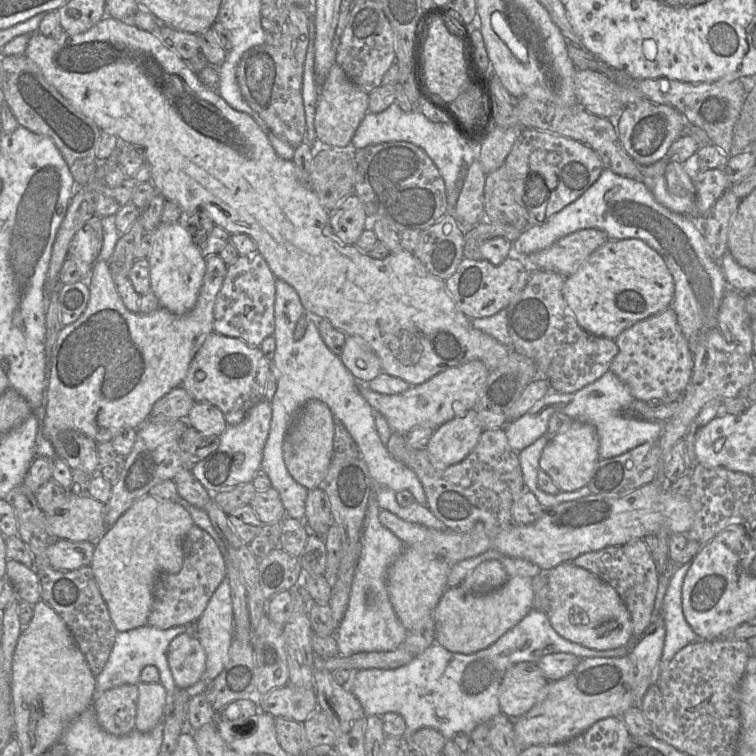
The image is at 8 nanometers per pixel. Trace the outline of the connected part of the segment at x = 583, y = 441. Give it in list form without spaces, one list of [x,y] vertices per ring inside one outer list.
[[[572,420],[566,429],[550,437],[539,461],[539,468],[545,471],[562,492],[579,490],[589,483],[599,458],[599,438],[595,426]]]

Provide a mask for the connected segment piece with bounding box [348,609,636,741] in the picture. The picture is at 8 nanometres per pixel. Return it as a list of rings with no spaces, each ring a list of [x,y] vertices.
[[[532,609],[517,625],[502,635],[488,648],[473,654],[454,653],[435,643],[423,653],[416,656],[410,663],[395,669],[361,669],[350,670],[351,677],[348,680],[348,689],[361,703],[368,715],[382,716],[388,712],[400,714],[406,723],[406,731],[403,737],[408,741],[413,734],[424,727],[430,727],[439,731],[446,740],[452,740],[457,733],[470,732],[482,723],[488,723],[494,716],[501,713],[498,689],[502,678],[509,667],[519,662],[534,662],[544,655],[552,653],[572,653],[580,659],[586,657],[622,657],[628,655],[631,646],[636,641],[632,639],[630,645],[611,650],[590,649],[575,642],[571,642],[560,636],[551,626],[545,612]]]

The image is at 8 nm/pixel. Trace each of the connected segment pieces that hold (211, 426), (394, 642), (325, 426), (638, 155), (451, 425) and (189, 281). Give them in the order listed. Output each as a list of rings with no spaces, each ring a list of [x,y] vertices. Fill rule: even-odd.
[[[196,402],[189,411],[186,421],[204,435],[220,436],[228,427],[221,410],[205,402]]]
[[[371,493],[363,522],[360,554],[354,571],[348,607],[335,632],[338,653],[344,657],[360,652],[395,651],[403,644],[408,633],[395,613],[387,588],[388,569],[406,546],[380,523],[380,510],[376,493]]]
[[[320,400],[307,401],[296,414],[283,443],[287,470],[296,482],[308,490],[322,486],[333,457],[333,438],[336,420],[329,407]]]
[[[644,99],[641,103],[623,108],[620,119],[617,122],[617,133],[626,152],[640,167],[645,167],[667,157],[669,148],[674,141],[682,136],[682,131],[686,125],[686,120],[676,108],[669,105],[655,104],[648,99]]]
[[[475,409],[435,429],[427,445],[430,461],[444,469],[463,461],[476,447],[484,429]]]
[[[179,222],[161,223],[153,231],[152,249],[148,255],[151,291],[159,300],[160,307],[175,315],[188,313],[197,302],[206,272],[206,258],[199,245],[193,242],[186,226]]]

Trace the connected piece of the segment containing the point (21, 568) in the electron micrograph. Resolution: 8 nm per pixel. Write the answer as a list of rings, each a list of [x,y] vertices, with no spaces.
[[[7,560],[6,577],[13,584],[20,601],[34,606],[41,600],[40,581],[36,571],[15,560]]]

